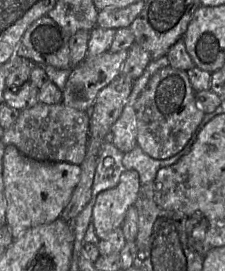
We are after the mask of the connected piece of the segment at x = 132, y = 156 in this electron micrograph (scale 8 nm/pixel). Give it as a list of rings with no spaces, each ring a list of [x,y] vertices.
[[[201,130],[192,135],[185,147],[177,154],[167,159],[154,159],[147,155],[140,147],[125,153],[122,163],[127,170],[135,170],[140,179],[141,185],[154,181],[158,170],[175,164],[181,157],[189,152]]]

